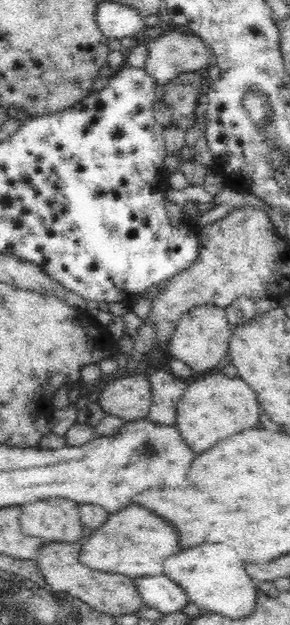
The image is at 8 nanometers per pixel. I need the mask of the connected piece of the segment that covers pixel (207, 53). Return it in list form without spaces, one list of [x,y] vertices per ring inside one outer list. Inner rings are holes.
[[[167,27],[158,37],[149,39],[144,70],[153,77],[157,84],[164,86],[179,74],[209,68],[215,63],[216,59],[207,41],[203,41],[195,34],[185,34]]]

